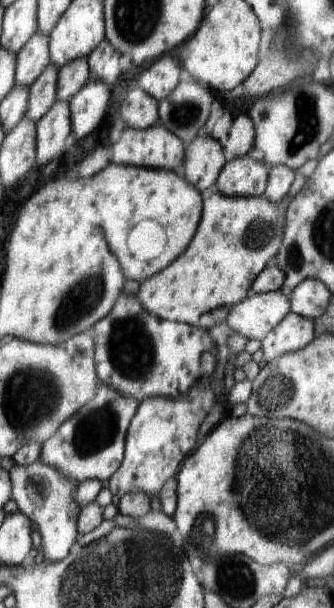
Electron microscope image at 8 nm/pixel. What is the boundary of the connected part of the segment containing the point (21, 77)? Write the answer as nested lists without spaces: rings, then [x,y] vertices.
[[[37,33],[18,56],[17,86],[34,87],[40,75],[50,62],[48,39],[44,33]]]

